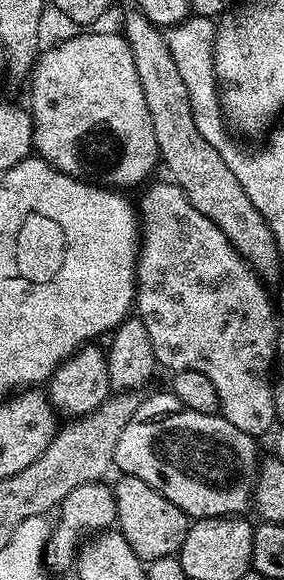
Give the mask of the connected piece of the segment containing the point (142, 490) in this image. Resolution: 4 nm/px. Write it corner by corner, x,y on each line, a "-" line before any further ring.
124,475
118,478
118,481
112,482
117,508
115,525
123,539
131,543
131,551
135,551
135,555
142,563
180,554
183,539
187,539
191,518
179,507
175,507
171,499
159,495
155,487
143,483
143,479

